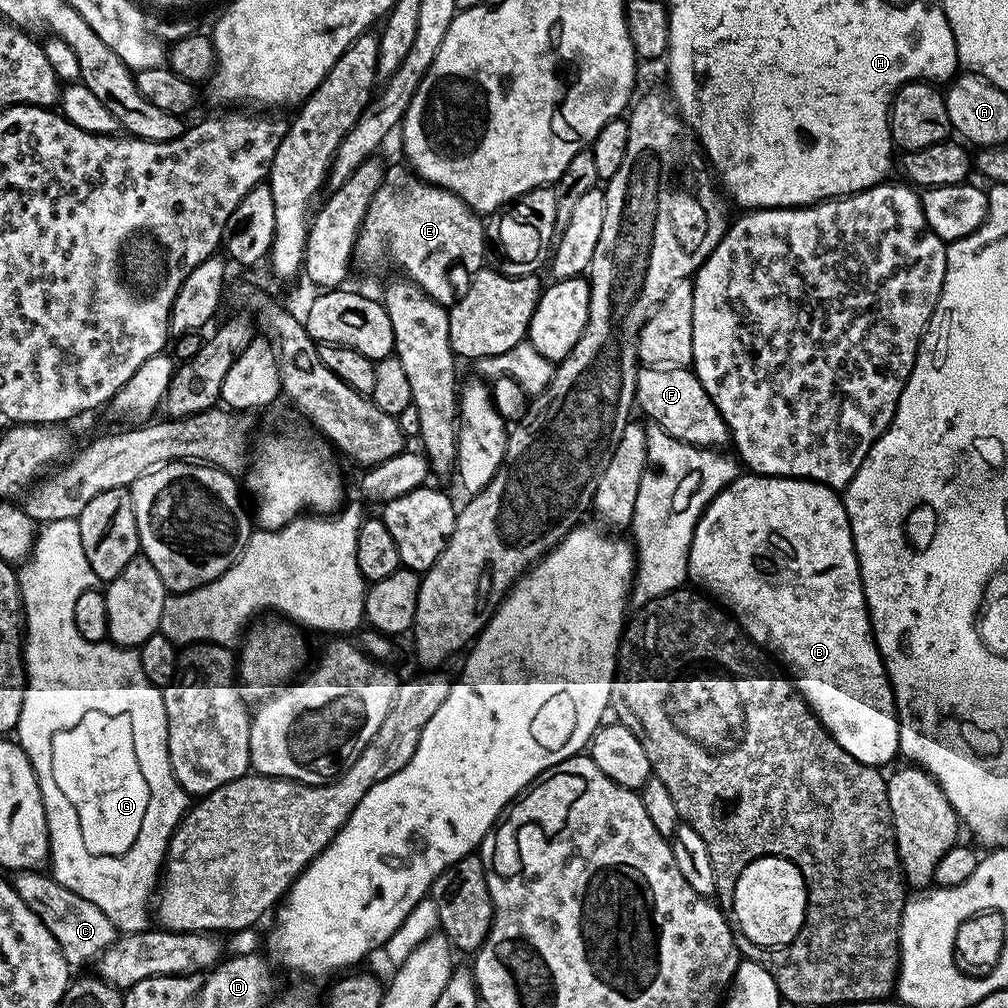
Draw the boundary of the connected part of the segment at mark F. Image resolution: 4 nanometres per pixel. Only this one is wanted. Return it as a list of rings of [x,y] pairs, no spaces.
[[[644,366],[636,374],[636,404],[652,419],[651,423],[657,428],[666,430],[683,444],[693,444],[695,448],[719,449],[720,444],[727,445],[730,437],[726,422],[718,414],[714,402],[706,394],[702,382],[696,373],[684,366]]]

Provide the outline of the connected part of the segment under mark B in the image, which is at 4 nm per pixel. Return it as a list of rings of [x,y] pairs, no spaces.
[[[744,474],[733,480],[708,503],[707,510],[696,523],[688,555],[688,580],[696,583],[697,585],[693,585],[697,589],[703,590],[713,601],[718,602],[720,607],[739,624],[740,631],[748,639],[767,650],[773,657],[784,656],[785,662],[792,664],[797,676],[794,680],[797,692],[803,696],[804,701],[811,708],[812,713],[819,718],[825,730],[832,735],[834,742],[838,742],[838,746],[846,750],[846,754],[850,754],[863,764],[877,766],[885,766],[884,764],[890,763],[892,759],[897,759],[900,751],[900,724],[896,721],[896,701],[892,698],[892,684],[888,681],[887,670],[884,669],[880,647],[876,645],[876,639],[872,637],[872,620],[868,616],[868,603],[864,597],[860,563],[856,557],[856,539],[852,536],[852,524],[844,509],[843,499],[833,489],[826,484],[818,484],[815,480],[779,476]]]

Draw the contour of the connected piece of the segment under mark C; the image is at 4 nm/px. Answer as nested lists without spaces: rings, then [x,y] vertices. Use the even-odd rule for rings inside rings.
[[[20,870],[15,873],[14,887],[18,898],[42,918],[42,926],[54,934],[58,946],[64,952],[66,962],[70,966],[76,964],[91,965],[103,952],[106,951],[118,939],[118,929],[112,925],[110,918],[94,902],[86,902],[74,890],[62,886],[51,874],[45,874],[40,870]]]

